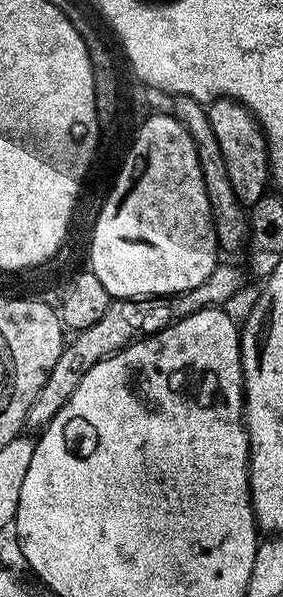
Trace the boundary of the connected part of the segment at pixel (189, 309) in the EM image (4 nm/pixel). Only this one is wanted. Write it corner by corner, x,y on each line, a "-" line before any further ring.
216,265
215,271
204,282
197,284
197,288
186,290
183,294
113,300
109,304
105,316
101,316
101,320
97,320
97,324
78,331
72,337
75,339
72,342
70,339
64,345
61,356
57,356
57,364
53,364
53,372
49,372
45,384
41,384
41,392
37,392
37,400
33,400
33,404
29,408
26,429
28,431
35,430
31,432
39,432
47,427
53,420
53,416
57,416
57,412
61,412
61,408
65,408
69,396
73,396
73,392
77,392
77,384
81,384
81,376
85,376
85,372
89,372
89,368
93,368
93,364
105,360
119,350
124,350
132,342
138,342
139,339
146,338
149,334
161,332
166,326
172,326
180,318
193,316
202,310
226,307
228,305
226,302
238,292
243,278
239,275
237,267
223,265

